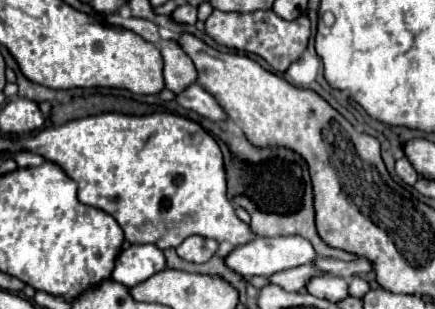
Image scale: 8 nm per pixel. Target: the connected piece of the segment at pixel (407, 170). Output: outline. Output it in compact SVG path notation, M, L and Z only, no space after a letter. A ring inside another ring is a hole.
M403 157L403 159L399 159L399 161L395 163L395 171L397 171L397 175L399 175L407 185L413 185L413 183L417 181L417 171L413 169L413 165L409 163L407 157Z

